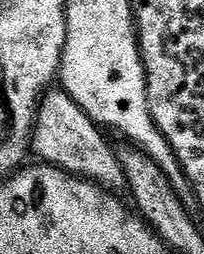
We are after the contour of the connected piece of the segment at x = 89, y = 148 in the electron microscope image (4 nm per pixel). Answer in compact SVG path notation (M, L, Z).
M51 89L44 94L37 112L30 146L40 155L44 164L57 167L77 179L94 181L104 192L119 193L127 187L127 178L118 156L107 145L104 132L80 107L71 100L66 91Z

